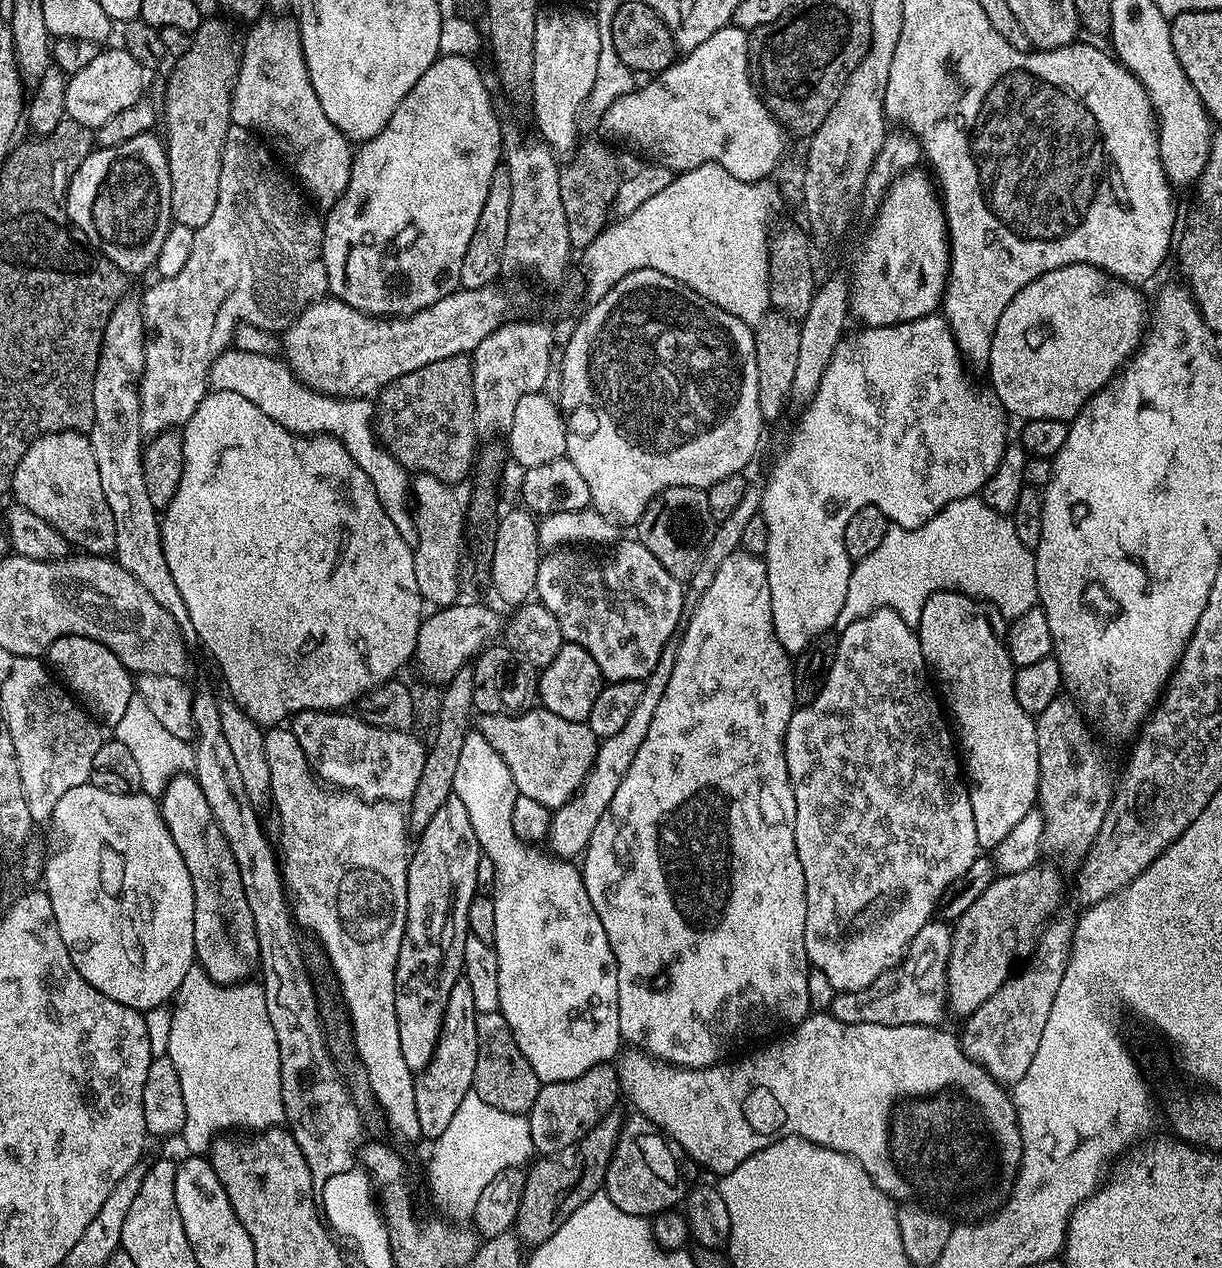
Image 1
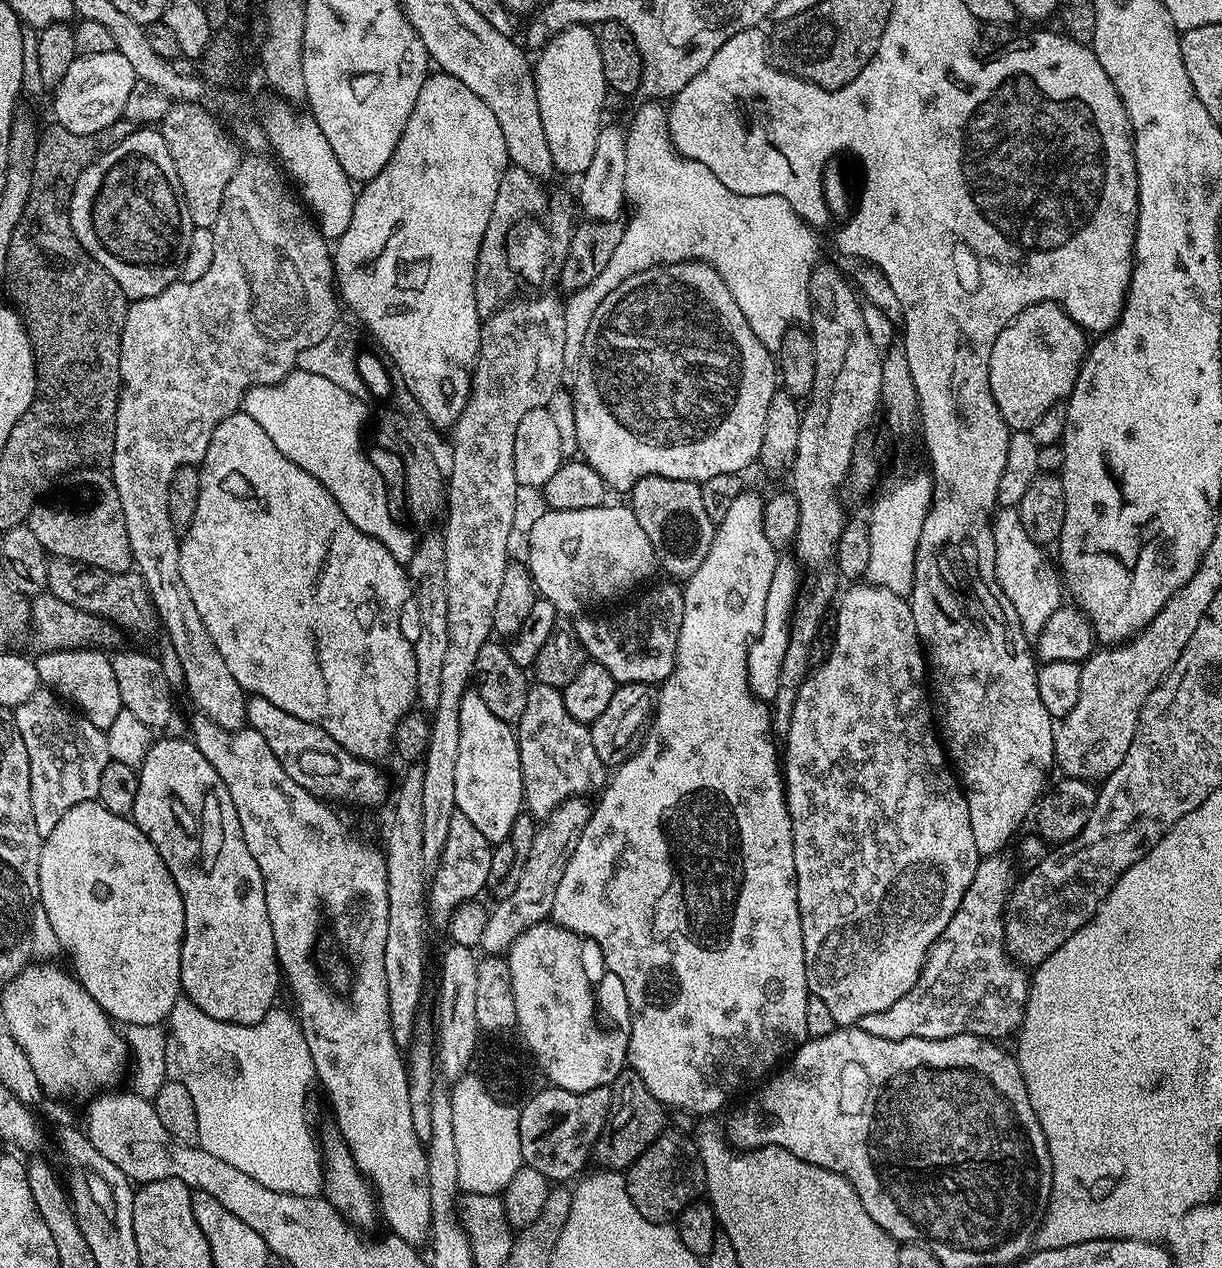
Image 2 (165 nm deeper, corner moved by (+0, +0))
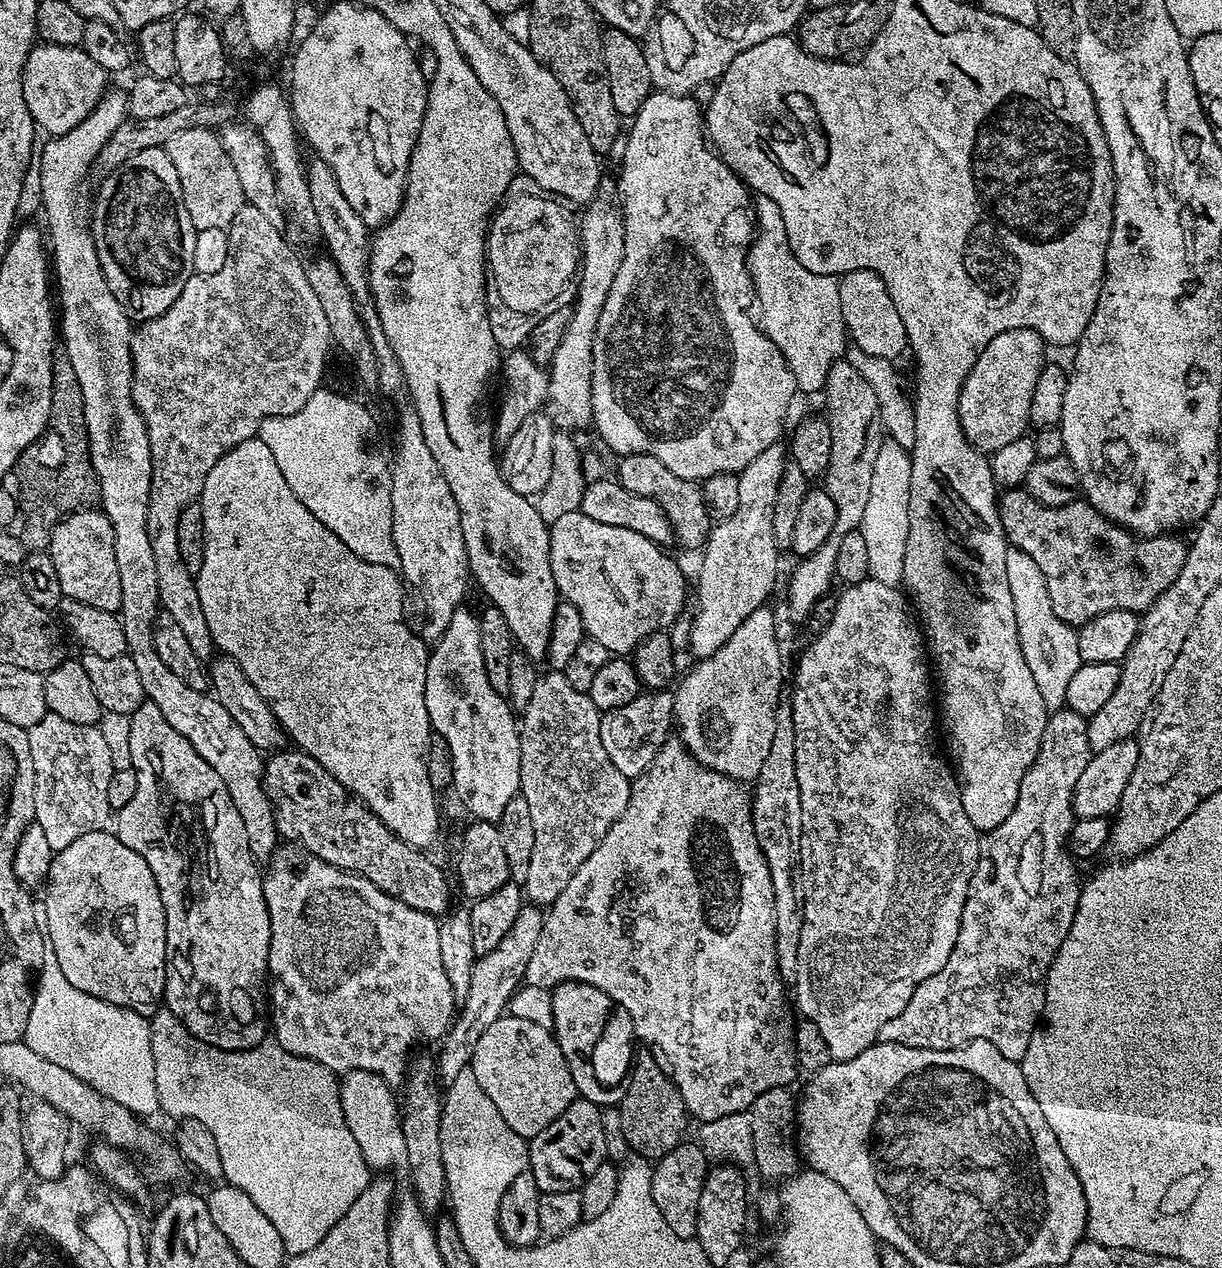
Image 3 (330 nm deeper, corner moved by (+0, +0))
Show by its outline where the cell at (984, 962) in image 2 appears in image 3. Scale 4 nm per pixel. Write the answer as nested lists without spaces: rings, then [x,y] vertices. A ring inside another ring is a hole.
[[[1067,706],[1053,711],[1049,715],[1046,730],[1042,730],[1042,746],[1038,750],[1030,770],[1026,770],[1026,774],[1022,778],[1018,790],[1018,802],[1014,806],[1014,810],[1010,810],[1010,815],[1007,816],[1006,822],[1002,822],[1002,826],[994,826],[994,830],[985,832],[980,837],[980,853],[978,854],[976,869],[970,878],[968,897],[962,910],[958,942],[954,942],[954,950],[950,954],[950,958],[946,958],[946,966],[942,966],[942,970],[938,970],[938,974],[926,978],[926,982],[922,982],[916,987],[910,1002],[906,1002],[906,1010],[902,1010],[902,1014],[898,1014],[898,1018],[890,1018],[890,1022],[884,1023],[880,1031],[880,1040],[883,1043],[901,1044],[911,1048],[929,1048],[930,1050],[950,1050],[951,1048],[961,1048],[964,1044],[969,1044],[975,1040],[989,1040],[991,1044],[998,1046],[998,1050],[1002,1050],[1002,1054],[1006,1054],[1006,1058],[1018,1062],[1024,1057],[1030,1046],[1030,1038],[1034,1034],[1037,1024],[1040,1023],[1040,1017],[1044,1014],[1044,983],[1048,977],[1048,971],[1066,938],[1066,934],[1070,934],[1070,926],[1074,922],[1074,914],[1078,910],[1082,876],[1076,873],[1076,865],[1078,864],[1069,851],[1068,838],[1071,834],[1072,825],[1078,819],[1072,810],[1074,786],[1078,782],[1078,774],[1082,774],[1082,770],[1086,770],[1088,759],[1092,757],[1092,753],[1093,750],[1088,741],[1088,722],[1085,717],[1072,712]]]

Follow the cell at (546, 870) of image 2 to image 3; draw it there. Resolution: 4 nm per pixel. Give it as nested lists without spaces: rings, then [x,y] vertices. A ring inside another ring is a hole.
[[[525,906],[518,910],[518,918],[514,918],[514,926],[506,930],[506,938],[494,946],[494,950],[479,957],[474,966],[474,974],[470,974],[470,991],[457,1011],[444,1039],[439,1041],[440,1057],[434,1062],[438,1076],[445,1085],[452,1084],[462,1070],[469,1067],[474,1048],[481,1040],[482,1034],[500,1016],[508,1010],[510,998],[521,987],[526,962],[530,962],[530,954],[534,954],[534,945],[538,942],[538,934],[542,934],[545,913],[536,906]]]

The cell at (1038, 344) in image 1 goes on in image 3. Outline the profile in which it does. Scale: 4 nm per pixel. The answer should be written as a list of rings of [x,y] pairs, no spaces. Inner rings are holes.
[[[1011,328],[998,334],[998,338],[990,341],[986,350],[978,354],[978,362],[974,362],[960,391],[960,401],[956,404],[956,415],[960,418],[960,432],[967,443],[985,454],[991,454],[1002,450],[1002,446],[1007,446],[1009,442],[1014,442],[1014,438],[1023,436],[1029,431],[1030,398],[1034,394],[1034,382],[1038,382],[1038,374],[1046,363],[1044,348],[1046,349],[1044,337],[1039,336],[1034,330]]]

